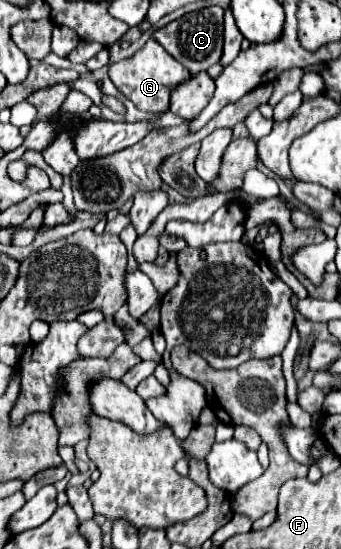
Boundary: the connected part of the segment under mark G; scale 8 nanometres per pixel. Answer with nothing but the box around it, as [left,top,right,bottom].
[108,42,190,114]

